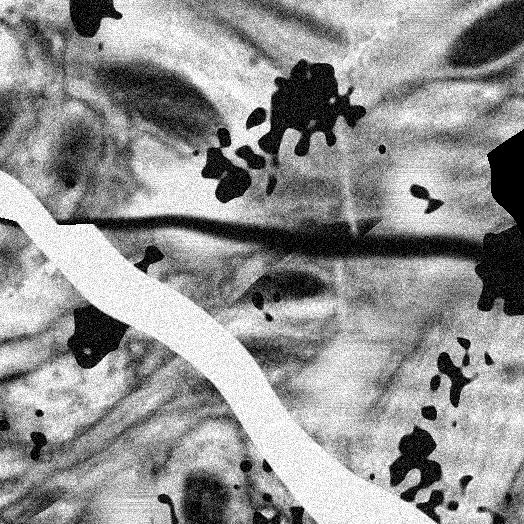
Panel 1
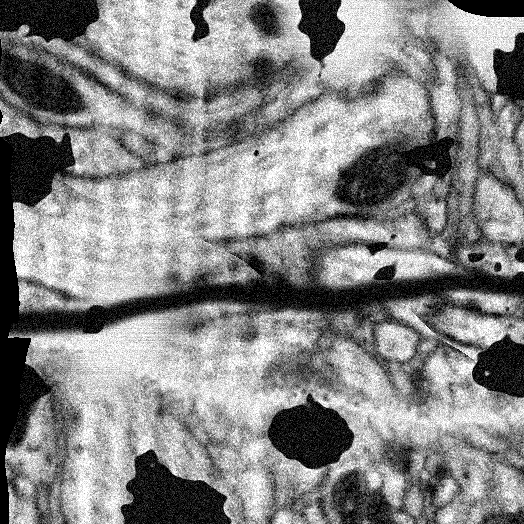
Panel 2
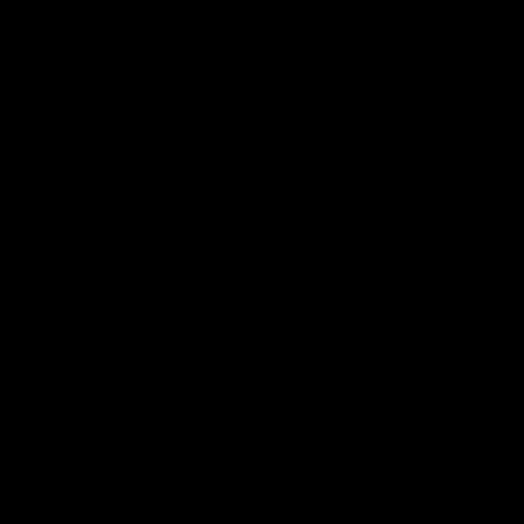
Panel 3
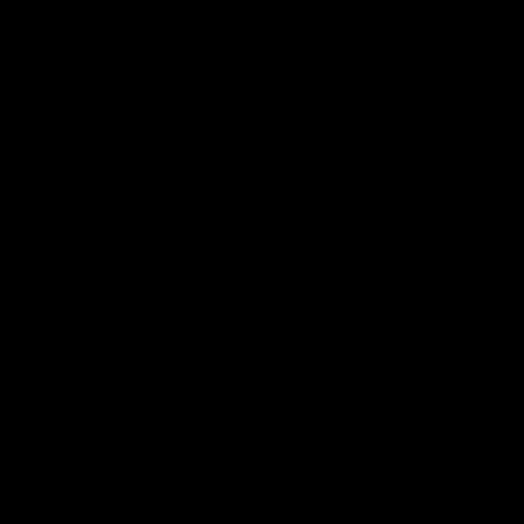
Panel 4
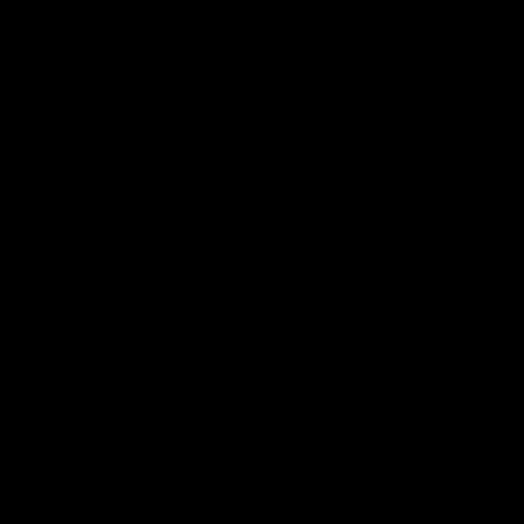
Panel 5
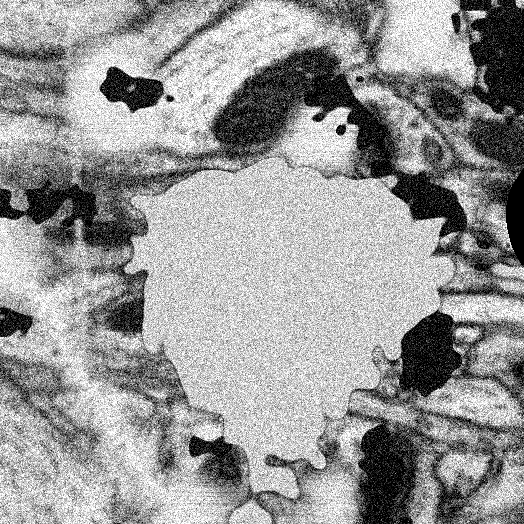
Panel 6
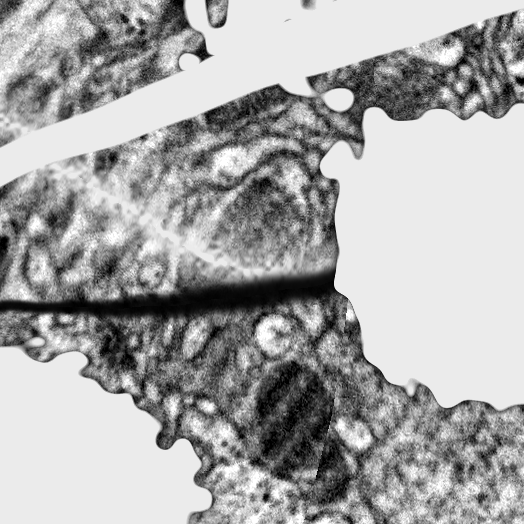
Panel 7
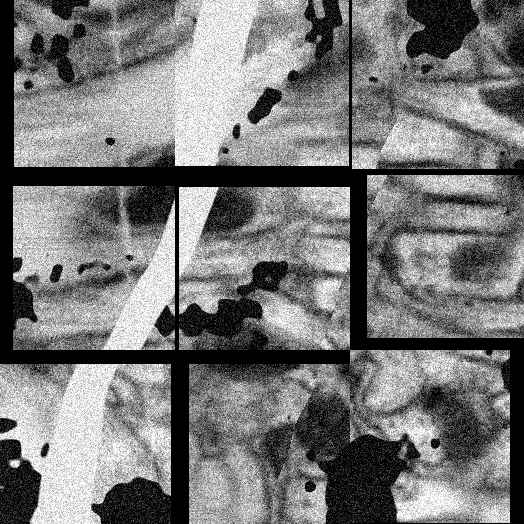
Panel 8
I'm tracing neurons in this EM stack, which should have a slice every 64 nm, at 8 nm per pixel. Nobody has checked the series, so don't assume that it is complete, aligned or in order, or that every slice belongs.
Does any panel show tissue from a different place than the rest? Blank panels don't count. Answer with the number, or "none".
7

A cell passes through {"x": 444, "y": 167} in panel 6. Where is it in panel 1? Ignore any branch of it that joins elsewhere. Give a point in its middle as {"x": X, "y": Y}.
{"x": 51, "y": 163}

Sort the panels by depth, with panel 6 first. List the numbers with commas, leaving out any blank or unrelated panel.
6, 1, 2, 8

